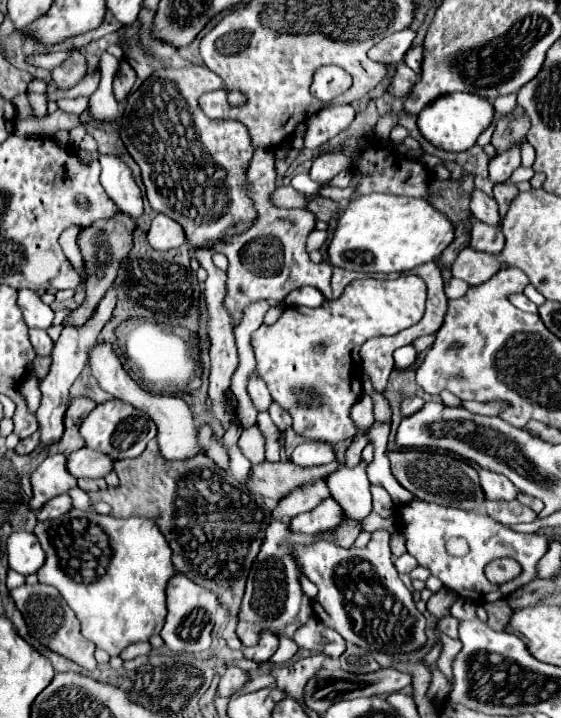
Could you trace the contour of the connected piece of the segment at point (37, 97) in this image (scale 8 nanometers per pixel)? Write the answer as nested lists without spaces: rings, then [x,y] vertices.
[[[32,93],[32,95],[28,95],[28,99],[30,99],[30,105],[32,105],[36,117],[46,117],[48,115],[48,97],[46,97],[46,93]]]

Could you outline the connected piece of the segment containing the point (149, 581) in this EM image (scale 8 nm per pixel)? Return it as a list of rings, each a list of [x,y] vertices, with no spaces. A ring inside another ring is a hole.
[[[70,509],[58,519],[38,521],[34,535],[46,553],[46,561],[36,573],[38,581],[60,591],[68,607],[76,613],[82,625],[82,635],[88,641],[108,651],[108,655],[120,655],[126,645],[148,641],[152,635],[160,633],[166,617],[166,583],[170,581],[174,567],[172,551],[154,521],[144,517],[114,519],[110,515]]]

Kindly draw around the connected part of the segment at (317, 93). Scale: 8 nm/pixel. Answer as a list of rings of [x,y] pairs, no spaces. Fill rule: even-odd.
[[[324,65],[314,73],[310,93],[320,101],[330,101],[342,95],[348,87],[350,87],[350,77],[344,69],[340,69],[338,65]]]

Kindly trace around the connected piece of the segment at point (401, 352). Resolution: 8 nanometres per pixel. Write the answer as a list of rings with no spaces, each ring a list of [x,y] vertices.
[[[412,345],[400,347],[400,349],[396,349],[396,353],[394,353],[396,367],[400,367],[400,369],[406,369],[406,367],[410,367],[414,359],[416,359],[416,349],[414,349]]]

